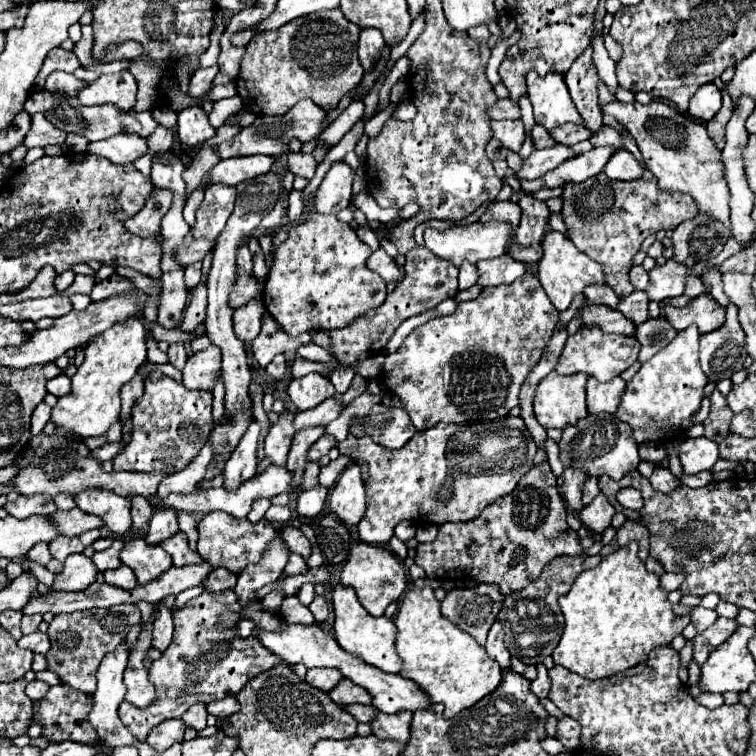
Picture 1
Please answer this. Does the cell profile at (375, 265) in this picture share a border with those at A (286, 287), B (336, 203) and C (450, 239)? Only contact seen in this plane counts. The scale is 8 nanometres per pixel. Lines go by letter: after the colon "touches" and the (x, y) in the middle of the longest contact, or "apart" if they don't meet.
A: touches (373, 271)
B: apart
C: apart

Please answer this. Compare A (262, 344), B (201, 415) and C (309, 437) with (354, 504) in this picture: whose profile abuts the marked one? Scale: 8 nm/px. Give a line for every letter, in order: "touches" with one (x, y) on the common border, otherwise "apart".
A: apart
B: apart
C: apart

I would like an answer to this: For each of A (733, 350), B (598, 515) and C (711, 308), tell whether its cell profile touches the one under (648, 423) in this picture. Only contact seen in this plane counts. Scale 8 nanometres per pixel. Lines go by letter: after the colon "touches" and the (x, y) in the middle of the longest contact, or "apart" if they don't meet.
A: touches (699, 359)
B: apart
C: touches (689, 326)

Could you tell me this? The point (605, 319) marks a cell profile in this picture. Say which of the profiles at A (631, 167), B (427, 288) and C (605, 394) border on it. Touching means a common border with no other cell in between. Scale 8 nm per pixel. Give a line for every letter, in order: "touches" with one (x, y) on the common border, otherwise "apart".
A: apart
B: apart
C: apart

